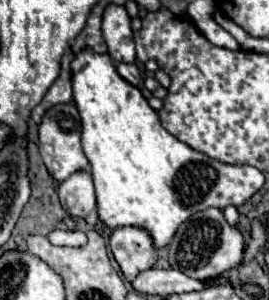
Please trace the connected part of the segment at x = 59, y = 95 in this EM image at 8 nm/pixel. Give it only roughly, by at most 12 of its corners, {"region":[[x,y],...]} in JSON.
{"region":[[75,51],[63,55],[59,79],[33,109],[31,119],[41,123],[47,109],[71,103],[71,67]]}

